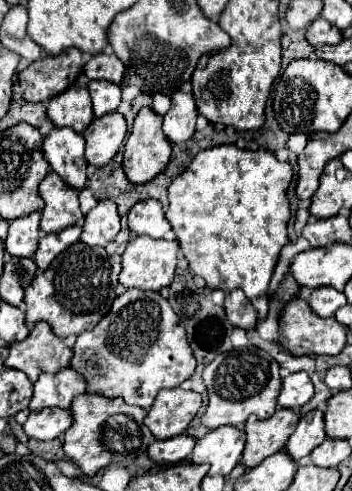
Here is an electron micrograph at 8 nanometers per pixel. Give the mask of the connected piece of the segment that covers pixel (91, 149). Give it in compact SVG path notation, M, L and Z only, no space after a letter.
M118 111L94 117L84 131L86 161L94 167L104 167L106 163L110 163L126 137L126 129L126 119Z

